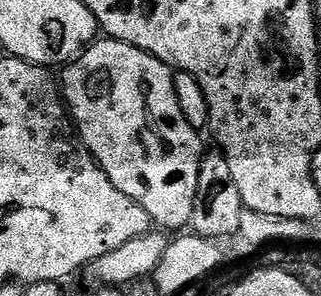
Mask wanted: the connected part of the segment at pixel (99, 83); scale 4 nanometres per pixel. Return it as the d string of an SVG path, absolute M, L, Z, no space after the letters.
M99 39L88 45L74 61L70 62L70 64L62 70L62 73L61 92L69 110L69 116L77 130L77 136L79 140L83 142L84 147L91 152L91 157L99 164L101 171L105 171L109 183L113 183L113 187L117 187L117 191L121 191L121 195L129 195L129 199L133 199L138 205L145 207L149 219L158 226L160 230L186 230L191 224L193 203L197 199L197 175L201 171L201 163L205 156L205 148L203 149L203 141L199 138L202 137L200 130L189 127L189 119L185 119L185 114L181 112L181 103L177 103L175 73L171 66L161 63L153 55L149 55L145 51L141 51L137 47L133 47L124 41Z

